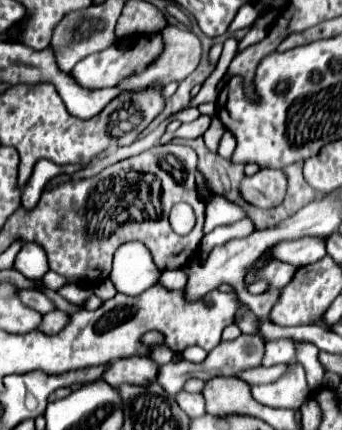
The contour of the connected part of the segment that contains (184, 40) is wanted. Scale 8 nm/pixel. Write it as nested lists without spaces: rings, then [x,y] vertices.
[[[168,25],[162,31],[162,39],[164,49],[160,56],[146,67],[146,71],[121,81],[117,87],[131,90],[145,88],[154,83],[167,85],[172,81],[184,80],[196,69],[201,60],[202,47],[192,31]]]

